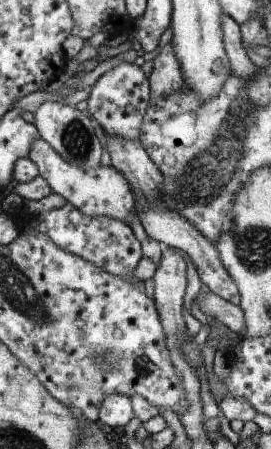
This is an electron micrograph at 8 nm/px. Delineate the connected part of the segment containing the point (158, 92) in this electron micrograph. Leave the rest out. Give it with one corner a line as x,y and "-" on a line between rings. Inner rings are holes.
170,43
161,49
153,64
150,73
152,97
159,98
160,96
176,94
184,87
182,67
173,53

